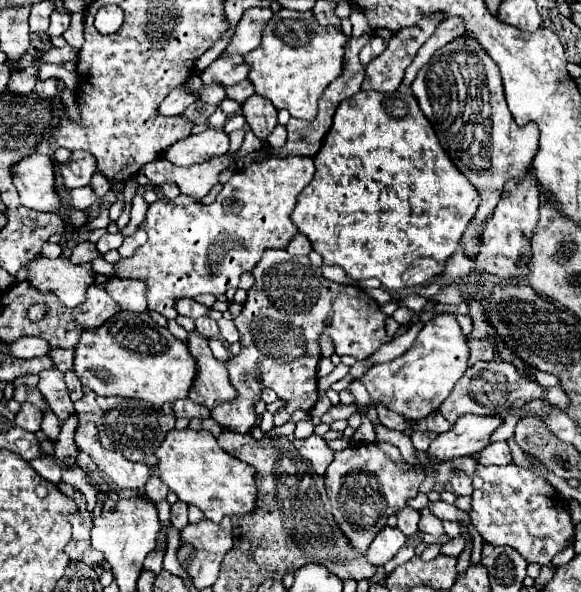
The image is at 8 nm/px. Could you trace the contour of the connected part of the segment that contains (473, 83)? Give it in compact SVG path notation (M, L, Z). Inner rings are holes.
M467 34L439 48L435 56L419 70L411 90L435 128L435 134L453 164L469 178L481 194L481 204L473 222L467 226L461 244L469 258L479 254L481 226L491 218L507 180L521 180L539 148L539 128L535 122L519 126L505 102L501 74L491 56Z

